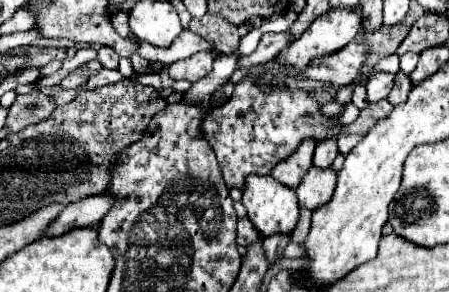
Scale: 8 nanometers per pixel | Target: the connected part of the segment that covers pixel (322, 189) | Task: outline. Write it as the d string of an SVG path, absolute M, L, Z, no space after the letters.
M311 167L309 173L305 175L303 183L297 187L299 203L303 207L307 207L309 211L319 209L321 205L325 205L333 197L335 183L337 183L337 177L335 177L333 169Z

